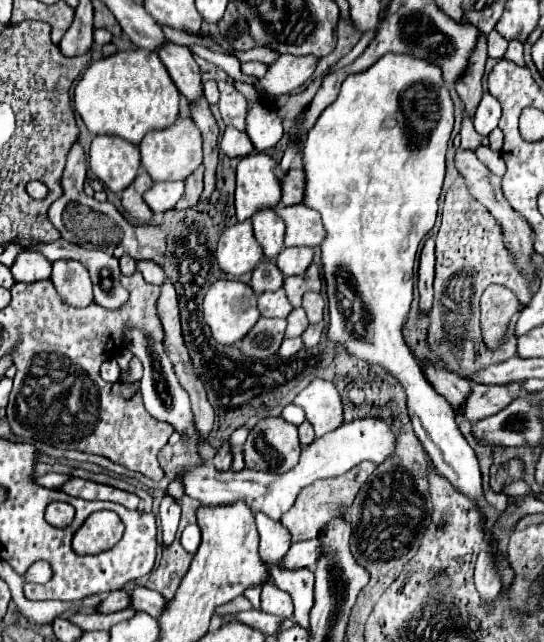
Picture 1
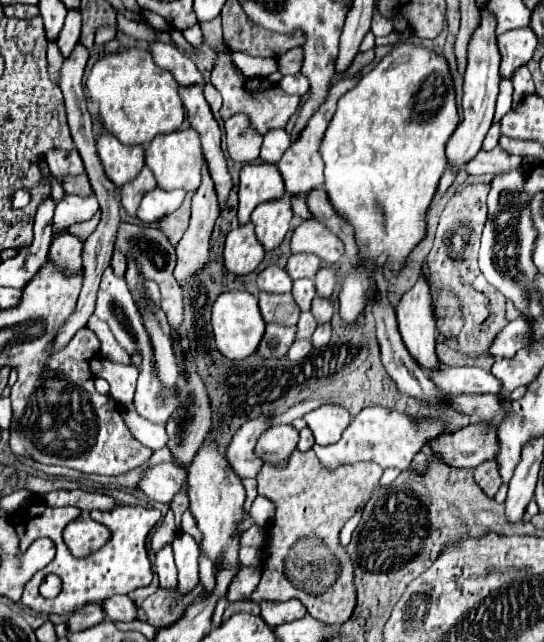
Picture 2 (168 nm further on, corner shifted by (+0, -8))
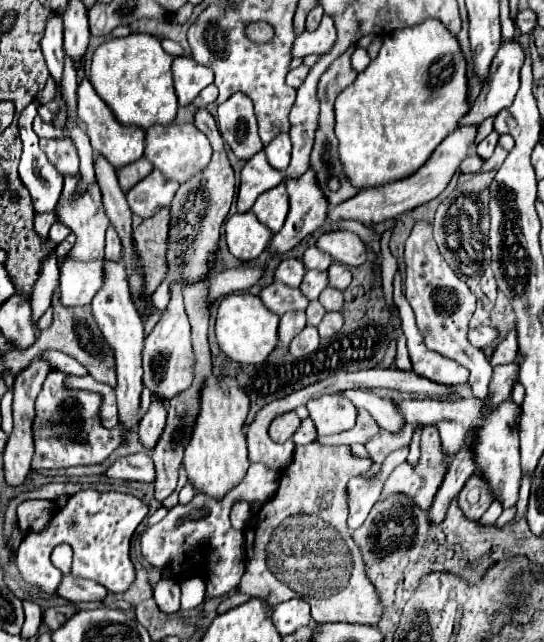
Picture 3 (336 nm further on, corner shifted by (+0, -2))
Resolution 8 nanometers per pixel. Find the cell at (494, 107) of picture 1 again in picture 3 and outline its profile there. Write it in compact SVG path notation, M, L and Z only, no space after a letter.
M490 132L490 136L486 136L480 144L478 144L478 148L476 148L476 154L480 156L480 158L490 158L492 156L492 152L494 152L494 148L496 148L496 142L498 142L498 132Z

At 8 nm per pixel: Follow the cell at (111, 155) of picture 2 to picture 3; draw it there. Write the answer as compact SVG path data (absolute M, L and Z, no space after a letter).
M88 76L78 86L78 116L80 116L80 120L86 126L86 134L88 134L90 142L92 142L92 148L100 156L104 156L116 170L122 168L122 166L126 166L126 164L132 164L132 162L136 162L136 160L140 160L144 156L144 130L142 128L122 126L114 118L112 110L104 104L104 100L94 92Z

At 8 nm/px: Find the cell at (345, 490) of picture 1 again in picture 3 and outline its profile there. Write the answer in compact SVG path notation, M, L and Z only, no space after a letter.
M320 442L294 446L292 460L282 470L280 488L276 496L260 508L258 516L252 516L246 528L244 542L246 572L240 580L240 592L252 598L262 598L272 608L290 598L304 598L312 608L312 618L322 624L324 622L376 624L376 620L380 620L380 602L374 586L364 576L364 562L360 550L354 546L350 530L346 526L348 518L346 484L350 478L368 472L372 464L374 464L372 458L354 456L350 446L324 446Z

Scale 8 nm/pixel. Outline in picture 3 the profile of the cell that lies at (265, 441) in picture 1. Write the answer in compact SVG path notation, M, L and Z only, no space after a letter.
M286 412L284 416L278 416L276 420L272 420L270 438L274 442L286 442L292 438L298 426L300 426L300 418L296 416L296 412Z

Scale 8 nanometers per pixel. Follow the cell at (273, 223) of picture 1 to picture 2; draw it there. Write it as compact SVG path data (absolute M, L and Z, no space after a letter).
M282 196L278 200L264 202L256 206L252 212L252 222L256 226L256 236L262 242L264 250L274 250L286 236L292 220L292 204L290 196Z

